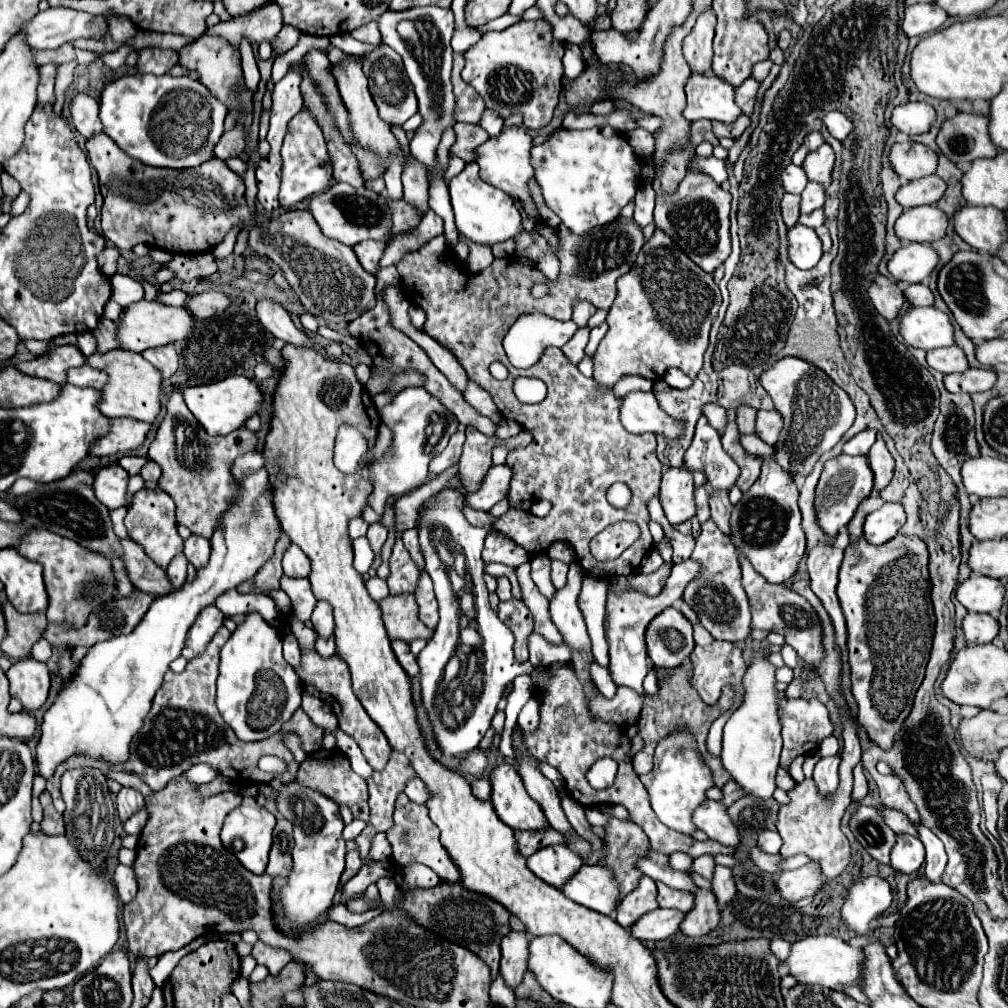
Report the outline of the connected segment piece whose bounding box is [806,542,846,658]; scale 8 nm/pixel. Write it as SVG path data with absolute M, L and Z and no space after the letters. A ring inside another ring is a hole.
M818 542L808 558L808 574L812 582L812 592L822 600L824 608L828 610L834 628L836 628L836 644L840 648L842 658L846 656L846 622L844 614L836 596L836 584L838 584L838 570L840 570L840 560L842 560L842 550L832 546L830 542Z

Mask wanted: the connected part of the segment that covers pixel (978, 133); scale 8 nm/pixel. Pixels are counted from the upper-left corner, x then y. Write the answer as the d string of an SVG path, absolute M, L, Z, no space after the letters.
M960 112L946 120L936 144L940 146L940 152L960 168L976 158L994 158L998 154L988 134L988 118L980 114Z

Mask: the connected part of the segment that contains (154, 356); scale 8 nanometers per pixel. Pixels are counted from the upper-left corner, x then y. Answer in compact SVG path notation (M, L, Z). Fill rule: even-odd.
M174 344L160 346L160 348L148 348L142 352L142 356L162 372L164 380L170 378L179 366L179 358L176 350L174 350Z

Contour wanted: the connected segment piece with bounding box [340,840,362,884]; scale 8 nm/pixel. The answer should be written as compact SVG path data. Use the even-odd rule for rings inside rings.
M350 840L350 842L346 844L346 848L348 848L348 854L346 854L346 870L344 870L342 880L340 880L342 884L346 884L350 878L354 878L354 876L360 872L360 868L362 868L362 860L360 860L356 842Z

